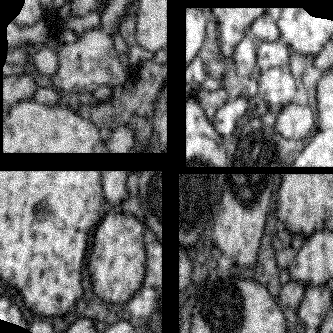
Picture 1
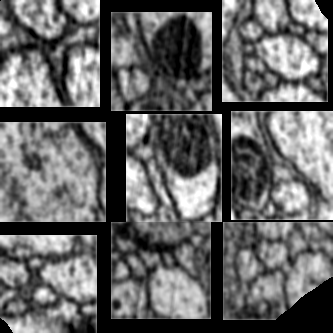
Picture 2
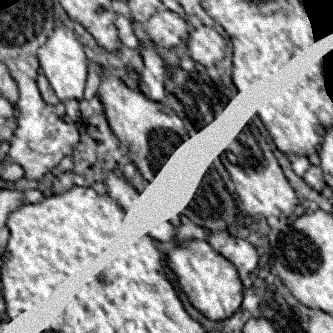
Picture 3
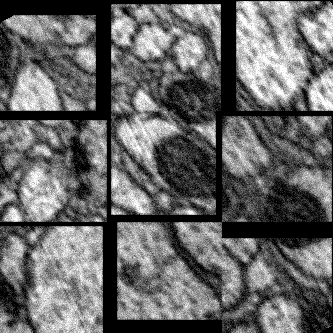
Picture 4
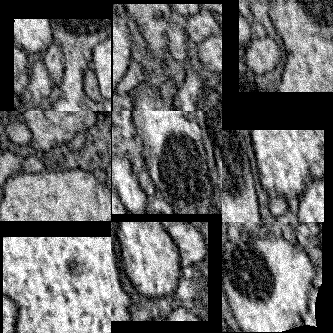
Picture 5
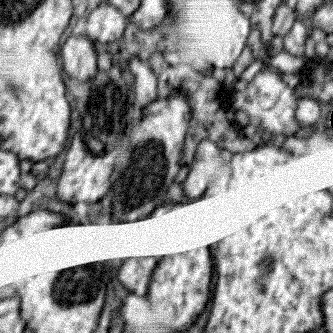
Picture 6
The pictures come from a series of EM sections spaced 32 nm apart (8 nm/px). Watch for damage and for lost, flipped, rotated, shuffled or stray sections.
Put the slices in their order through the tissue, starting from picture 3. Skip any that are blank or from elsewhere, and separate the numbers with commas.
3, 5, 1, 6, 4, 2

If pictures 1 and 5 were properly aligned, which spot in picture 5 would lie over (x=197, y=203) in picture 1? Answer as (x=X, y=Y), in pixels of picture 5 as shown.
(x=196, y=178)

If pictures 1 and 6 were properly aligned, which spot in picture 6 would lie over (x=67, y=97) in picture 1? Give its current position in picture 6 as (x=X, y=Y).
(x=273, y=139)

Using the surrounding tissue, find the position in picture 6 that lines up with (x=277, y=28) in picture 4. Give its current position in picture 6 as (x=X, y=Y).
(x=11, y=88)

